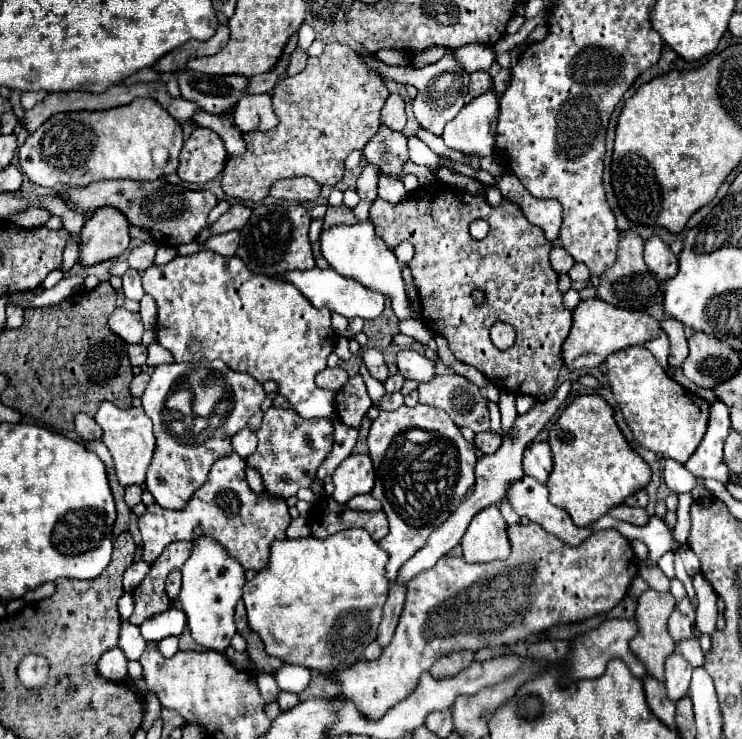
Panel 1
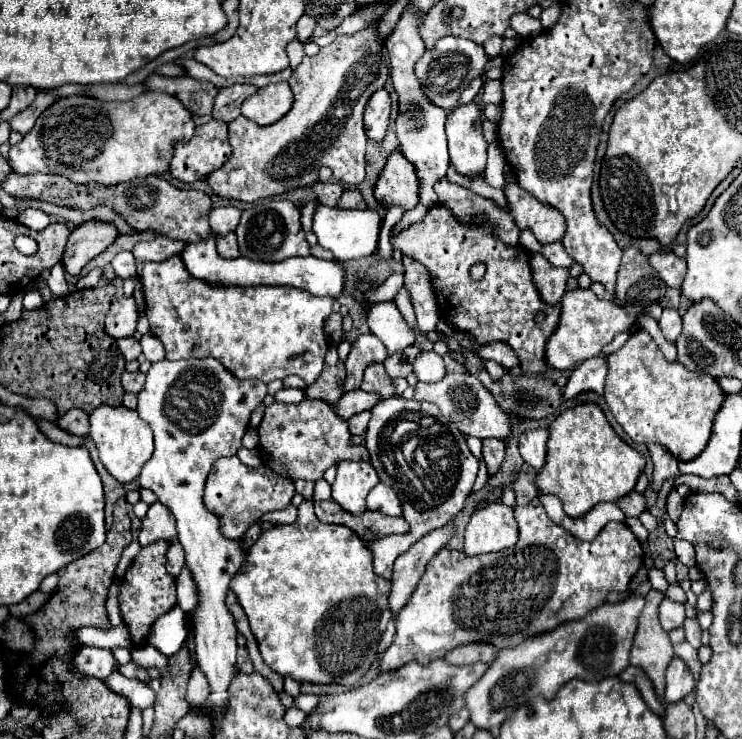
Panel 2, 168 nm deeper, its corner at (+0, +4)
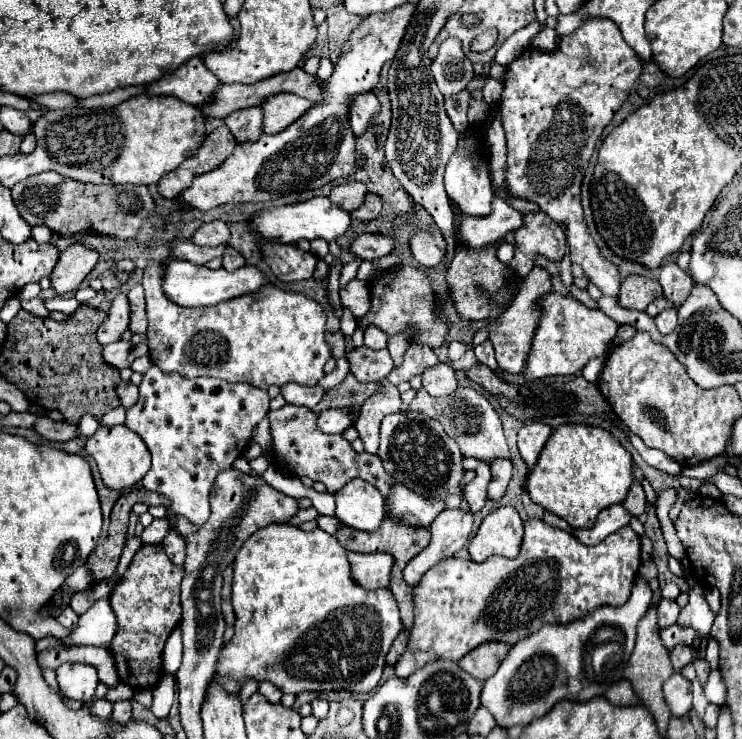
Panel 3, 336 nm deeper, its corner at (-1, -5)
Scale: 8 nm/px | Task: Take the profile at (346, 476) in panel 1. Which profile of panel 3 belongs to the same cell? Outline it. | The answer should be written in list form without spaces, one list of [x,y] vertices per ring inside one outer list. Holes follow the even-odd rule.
[[[362,478],[350,480],[336,494],[336,518],[356,530],[376,530],[384,518],[382,494]]]

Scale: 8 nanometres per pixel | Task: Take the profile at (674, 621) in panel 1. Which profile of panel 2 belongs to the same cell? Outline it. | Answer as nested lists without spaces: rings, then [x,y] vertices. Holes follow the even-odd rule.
[[[665,597],[659,605],[659,621],[661,621],[661,627],[665,631],[681,627],[683,621],[685,621],[685,607],[681,603],[671,601],[671,599]]]

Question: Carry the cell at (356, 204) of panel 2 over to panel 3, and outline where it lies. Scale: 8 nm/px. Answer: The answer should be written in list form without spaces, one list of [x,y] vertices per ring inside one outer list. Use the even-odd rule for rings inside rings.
[[[366,194],[366,200],[362,202],[362,206],[358,210],[350,212],[350,216],[358,218],[358,220],[374,220],[374,218],[378,218],[380,210],[382,210],[380,198],[376,194]]]

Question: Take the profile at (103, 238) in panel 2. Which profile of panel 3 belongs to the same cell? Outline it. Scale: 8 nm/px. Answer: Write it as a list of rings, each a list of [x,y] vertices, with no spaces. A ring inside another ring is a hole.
[[[80,242],[70,244],[60,254],[60,260],[58,260],[54,272],[50,274],[52,288],[56,290],[56,294],[66,294],[66,292],[78,290],[78,286],[90,274],[90,270],[96,266],[96,262],[98,262],[96,250],[86,248]]]

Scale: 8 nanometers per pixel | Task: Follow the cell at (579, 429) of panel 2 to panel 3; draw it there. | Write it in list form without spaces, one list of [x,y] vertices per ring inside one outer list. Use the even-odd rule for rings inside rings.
[[[562,424],[552,430],[552,436],[546,442],[542,456],[538,458],[538,464],[534,466],[534,470],[530,470],[526,480],[526,490],[528,490],[528,482],[530,482],[532,502],[564,518],[574,528],[592,528],[596,516],[604,508],[612,504],[620,504],[626,498],[632,486],[632,454],[604,428],[586,426],[586,424]]]

